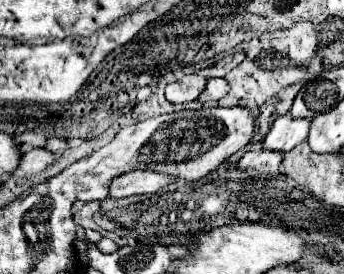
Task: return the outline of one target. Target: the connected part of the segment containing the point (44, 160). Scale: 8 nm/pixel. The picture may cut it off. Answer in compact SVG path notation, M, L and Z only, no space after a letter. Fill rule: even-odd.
M37 148L31 152L25 152L21 162L19 162L19 172L25 176L33 176L43 172L47 166L51 166L55 162L55 154L51 154L45 148Z

